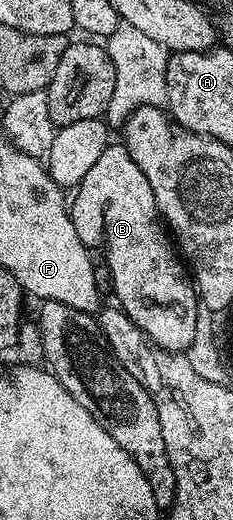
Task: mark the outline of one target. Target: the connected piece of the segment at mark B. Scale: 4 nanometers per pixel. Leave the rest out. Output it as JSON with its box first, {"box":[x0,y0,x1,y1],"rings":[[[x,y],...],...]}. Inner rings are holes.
{"box":[71,141,199,353],"rings":[[[116,141],[110,142],[100,154],[99,161],[95,162],[75,188],[75,194],[77,196],[74,199],[72,196],[71,199],[75,233],[79,233],[79,241],[83,241],[86,247],[98,247],[97,251],[104,256],[107,265],[110,266],[111,291],[117,294],[116,302],[126,317],[156,347],[174,353],[188,352],[199,324],[199,292],[170,232],[163,226],[162,216],[157,214],[155,193],[151,193],[151,185],[147,185],[143,169],[139,169],[139,165],[124,145]]]}

